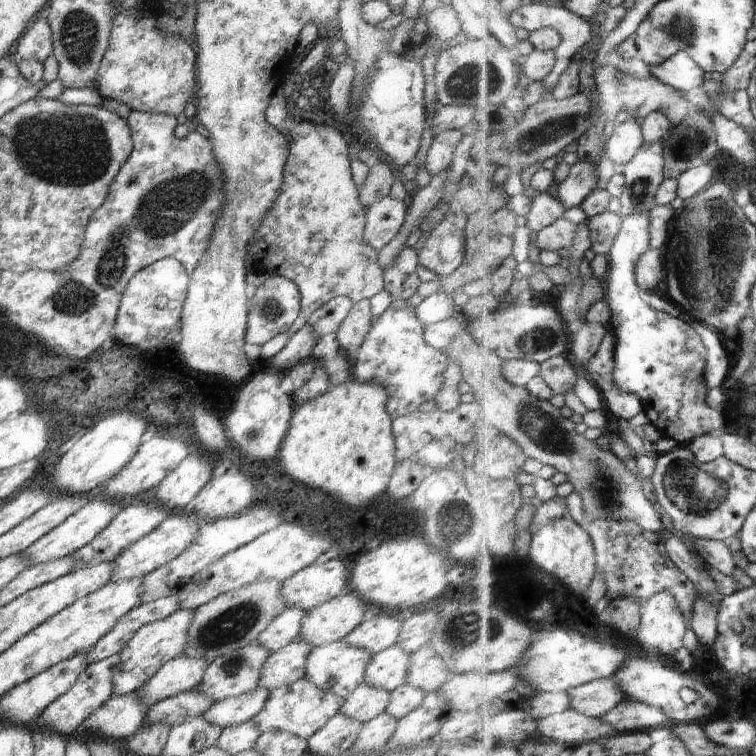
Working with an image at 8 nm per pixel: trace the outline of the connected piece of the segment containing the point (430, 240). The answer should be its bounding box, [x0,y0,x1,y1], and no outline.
[417,211,470,278]

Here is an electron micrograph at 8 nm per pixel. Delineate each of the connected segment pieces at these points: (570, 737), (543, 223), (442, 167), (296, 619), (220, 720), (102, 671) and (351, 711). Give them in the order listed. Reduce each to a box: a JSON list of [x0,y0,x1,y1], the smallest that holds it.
[[542,710,614,746],[530,193,568,234],[421,129,465,176],[255,607,304,653],[202,687,269,729],[35,654,119,737],[339,682,390,724]]

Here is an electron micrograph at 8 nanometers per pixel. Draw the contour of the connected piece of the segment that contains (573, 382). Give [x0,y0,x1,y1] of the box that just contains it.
[540,356,578,394]

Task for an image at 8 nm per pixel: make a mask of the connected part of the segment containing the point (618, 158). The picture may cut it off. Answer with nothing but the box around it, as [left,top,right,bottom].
[608,122,644,166]

